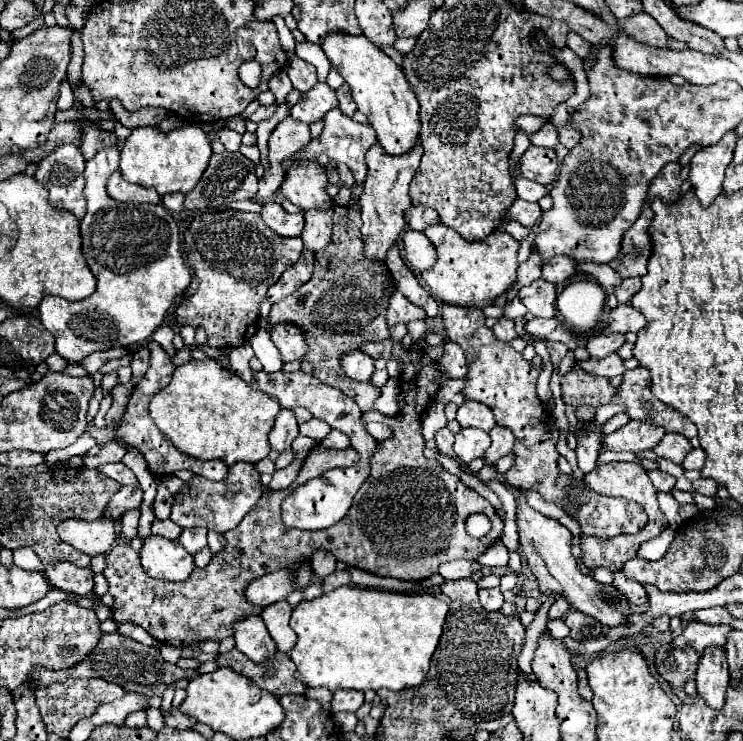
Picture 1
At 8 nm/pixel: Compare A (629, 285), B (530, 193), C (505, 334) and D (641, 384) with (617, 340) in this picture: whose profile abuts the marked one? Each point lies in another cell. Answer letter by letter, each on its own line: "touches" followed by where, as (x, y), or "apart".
A: apart
B: apart
C: apart
D: apart

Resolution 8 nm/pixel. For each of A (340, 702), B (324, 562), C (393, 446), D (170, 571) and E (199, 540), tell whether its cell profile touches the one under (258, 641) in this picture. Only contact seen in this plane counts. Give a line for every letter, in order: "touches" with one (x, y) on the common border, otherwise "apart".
A: apart
B: apart
C: touches (243, 619)
D: apart
E: apart

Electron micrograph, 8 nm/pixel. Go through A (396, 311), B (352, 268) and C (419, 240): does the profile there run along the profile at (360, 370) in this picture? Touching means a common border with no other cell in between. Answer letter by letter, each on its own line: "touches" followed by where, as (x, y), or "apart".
A: apart
B: touches (344, 371)
C: apart

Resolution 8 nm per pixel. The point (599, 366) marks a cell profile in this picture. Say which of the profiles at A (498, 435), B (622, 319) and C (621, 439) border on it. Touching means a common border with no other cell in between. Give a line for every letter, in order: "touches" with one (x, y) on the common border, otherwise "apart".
A: apart
B: apart
C: apart

